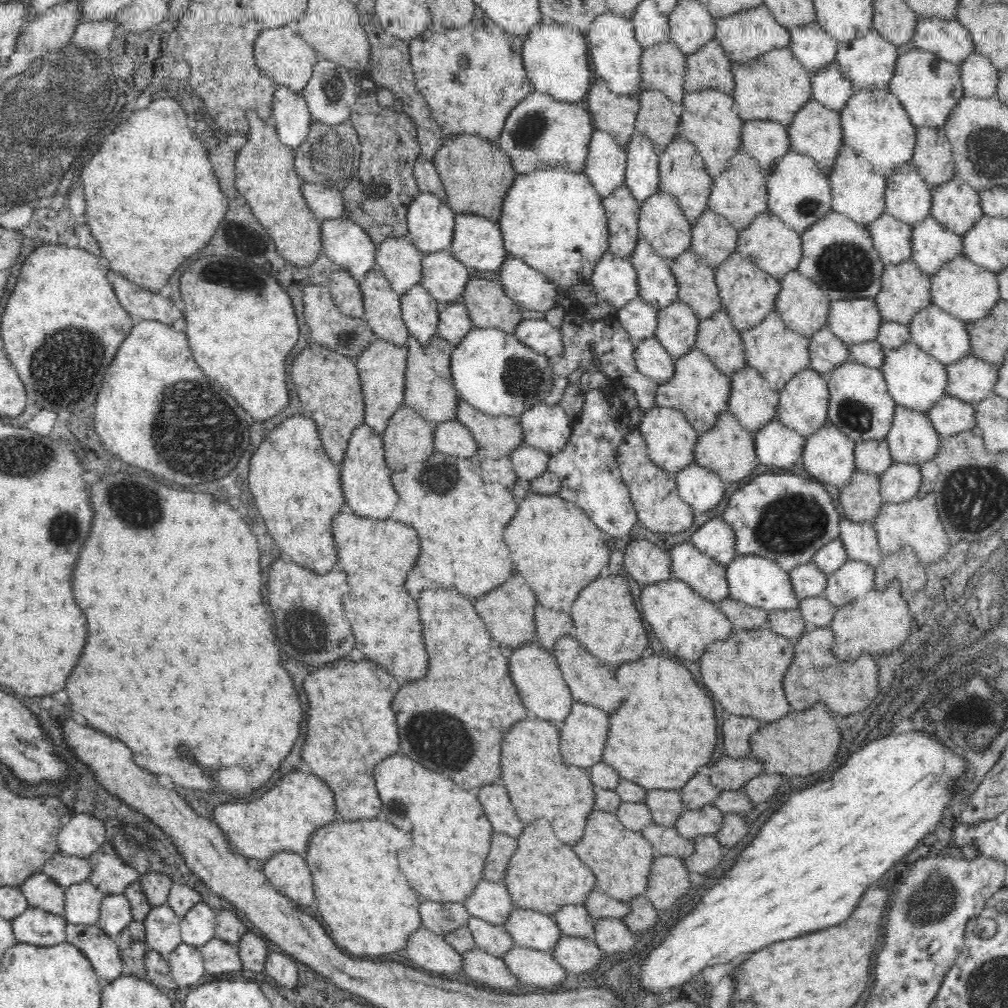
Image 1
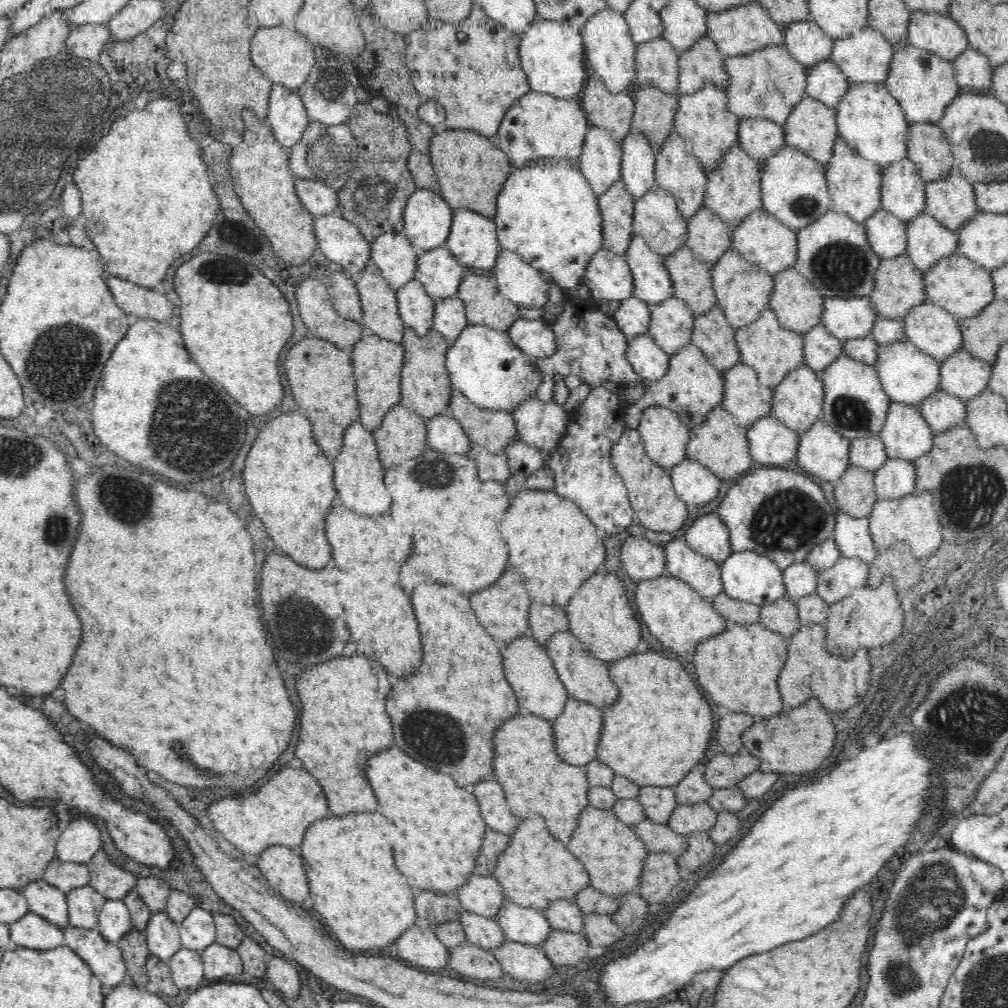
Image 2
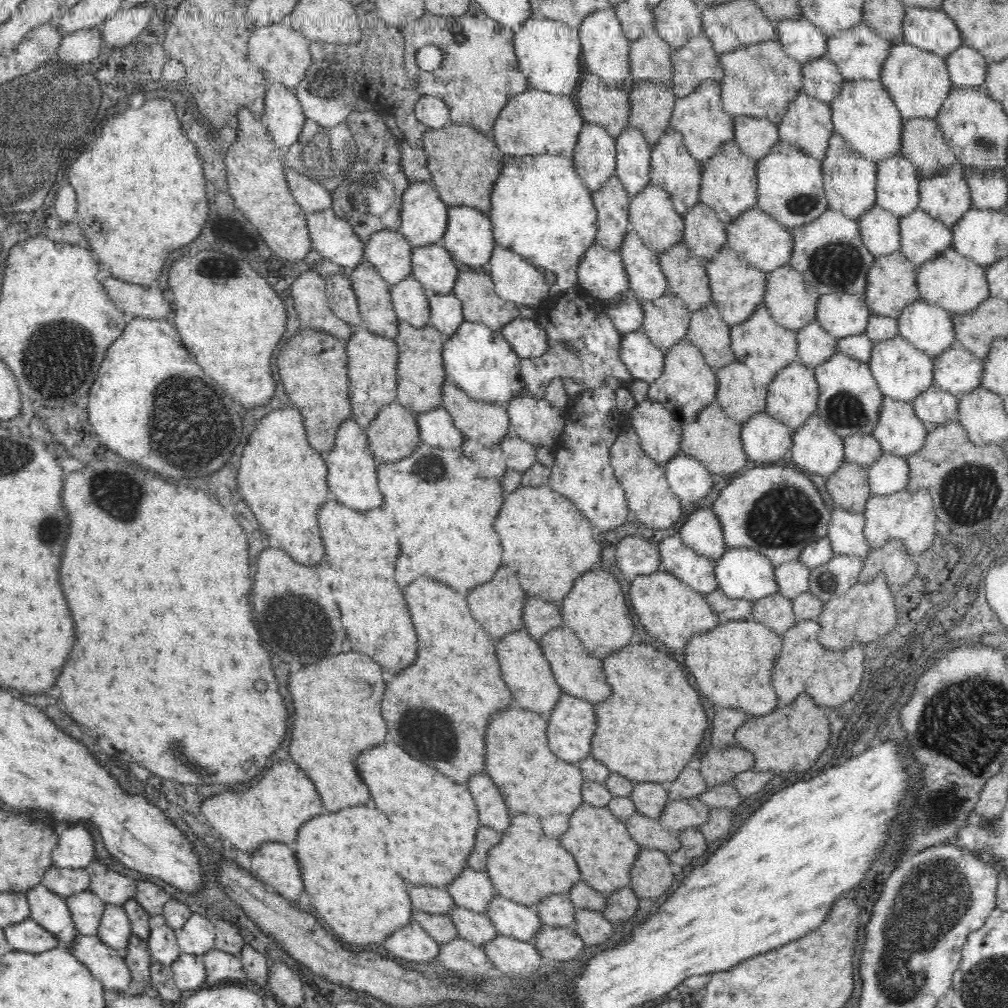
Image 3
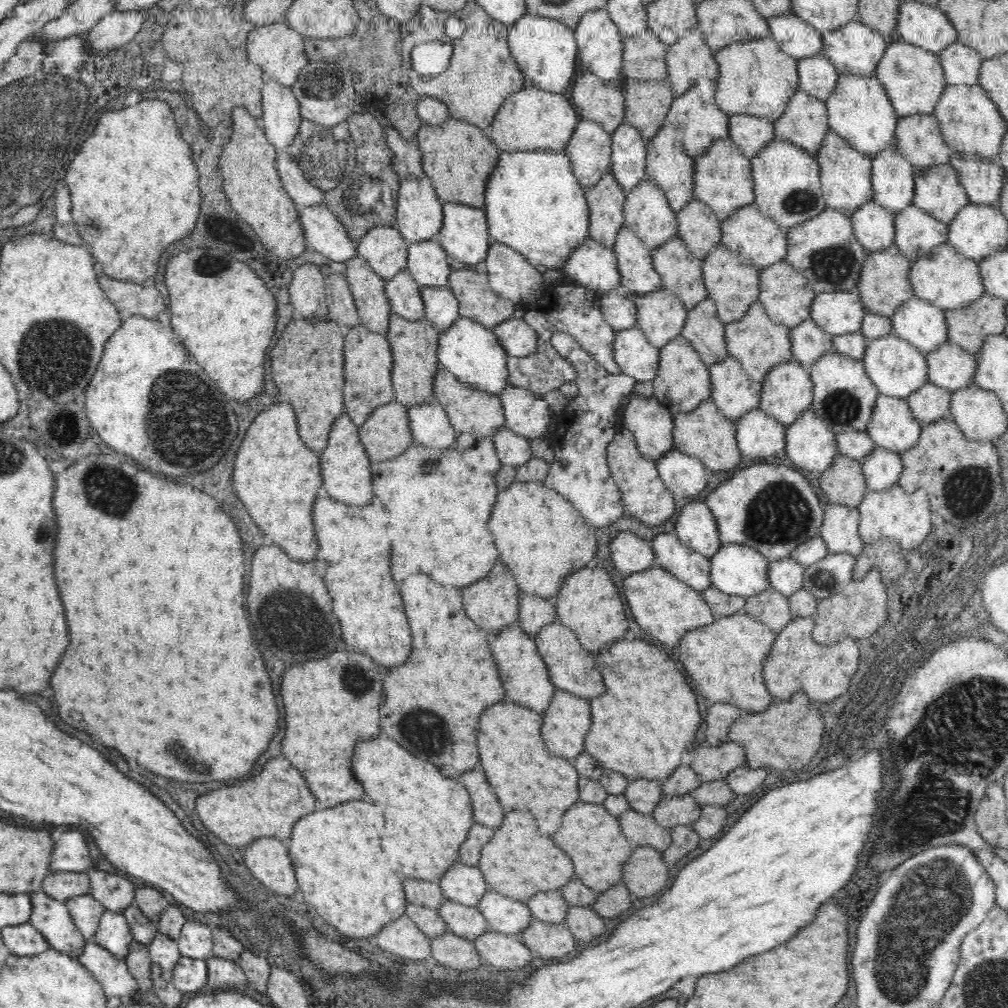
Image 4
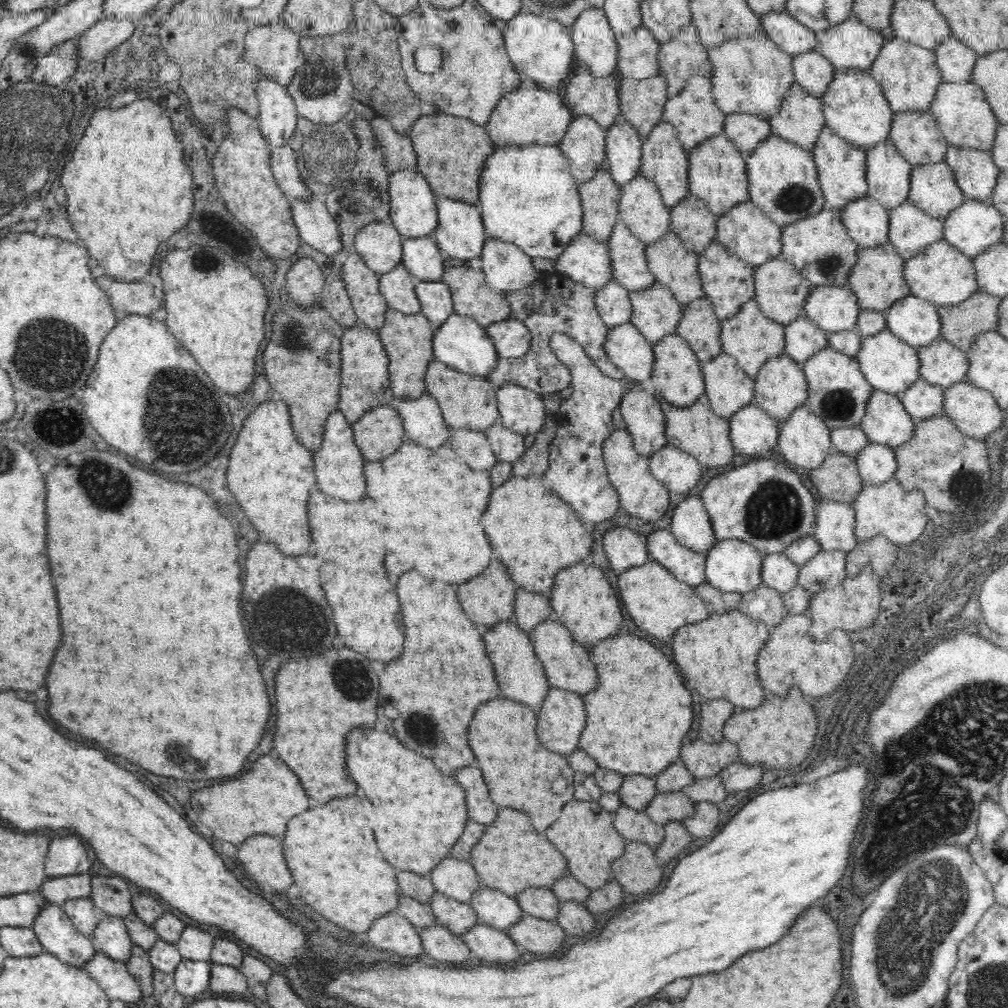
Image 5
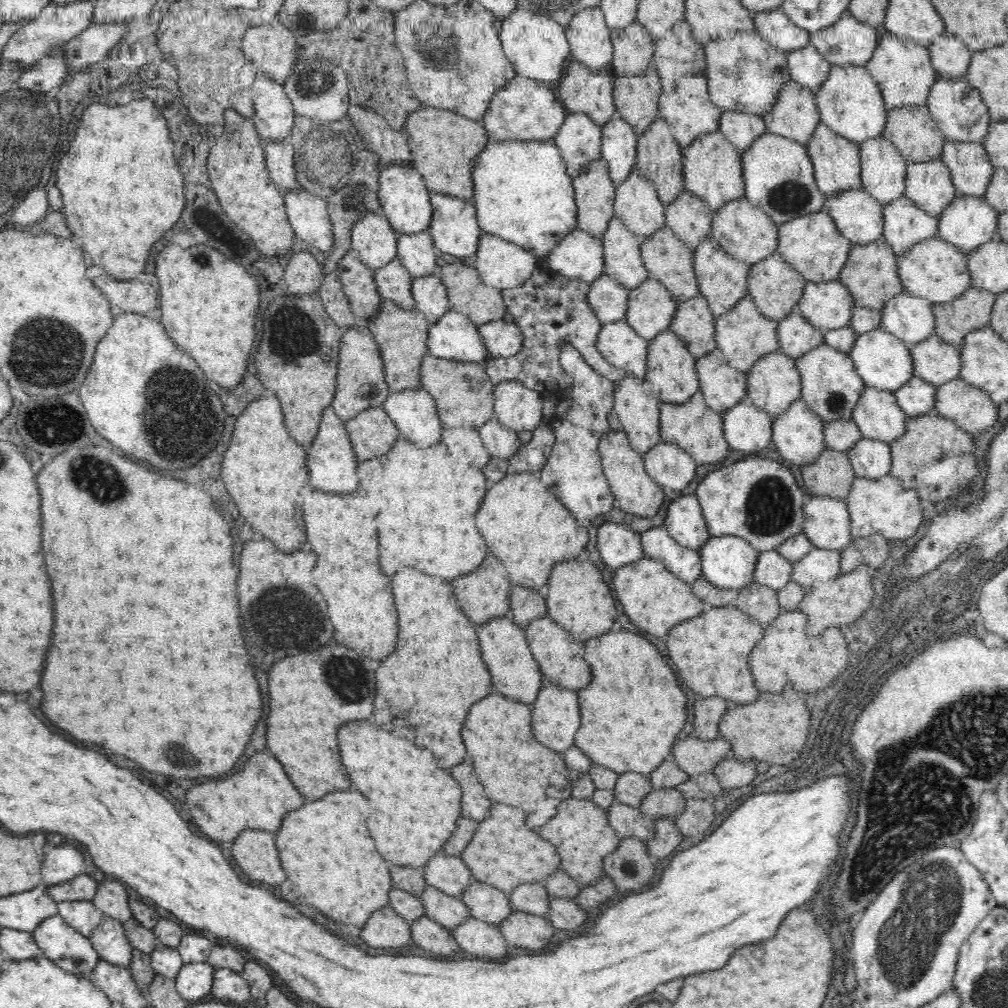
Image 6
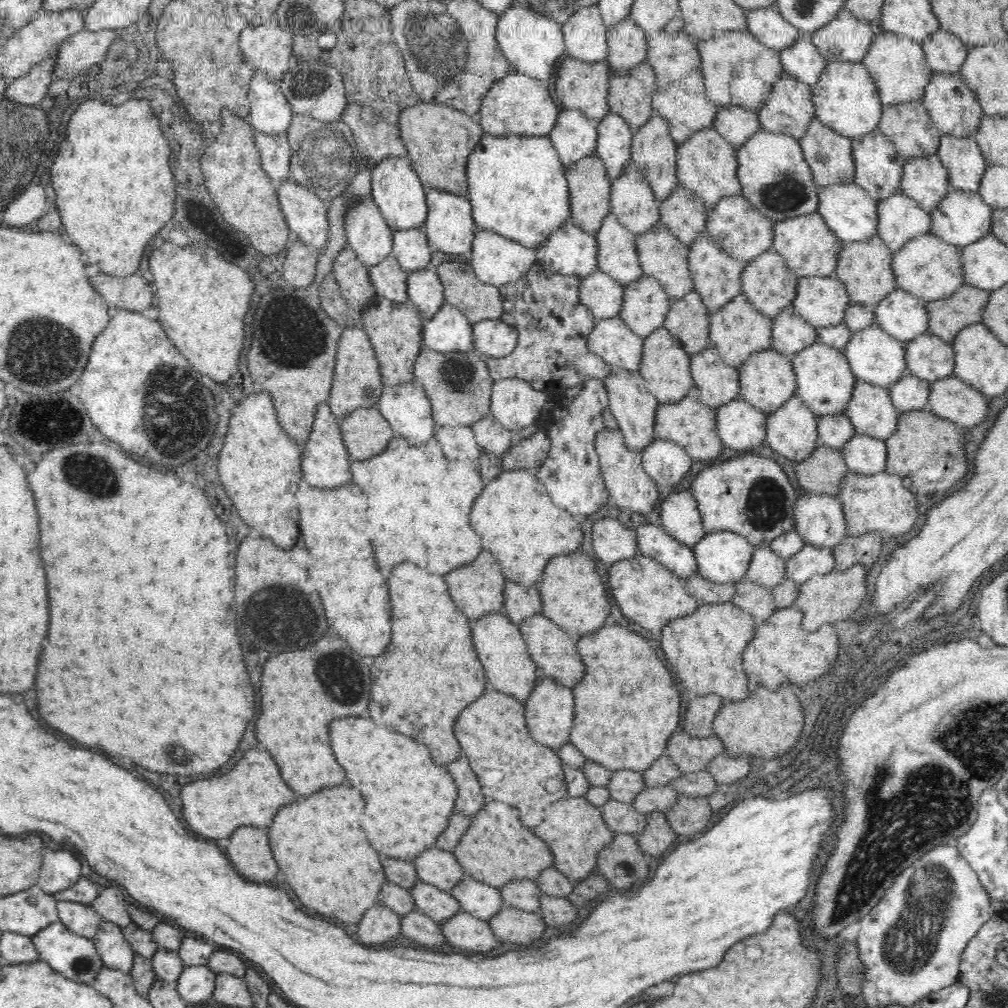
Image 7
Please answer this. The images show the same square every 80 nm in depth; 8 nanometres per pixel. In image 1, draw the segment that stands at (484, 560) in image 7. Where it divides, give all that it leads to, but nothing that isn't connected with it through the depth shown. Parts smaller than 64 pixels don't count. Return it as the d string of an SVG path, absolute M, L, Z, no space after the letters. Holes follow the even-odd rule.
M514 574L514 576L510 578L510 582L506 582L504 586L492 590L492 592L482 596L482 598L478 598L478 600L474 602L476 612L485 622L492 638L500 644L506 652L536 642L534 606L537 604L537 598L534 598L532 590L526 586L526 582L524 582L524 578L522 578L520 574Z

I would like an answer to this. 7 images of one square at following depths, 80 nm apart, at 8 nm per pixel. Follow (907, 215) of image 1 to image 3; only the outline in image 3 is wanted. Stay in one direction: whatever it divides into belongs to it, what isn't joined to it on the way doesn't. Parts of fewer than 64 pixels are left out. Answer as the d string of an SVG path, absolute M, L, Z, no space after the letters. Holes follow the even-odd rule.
M900 152L875 162L875 202L897 217L919 206L919 173Z

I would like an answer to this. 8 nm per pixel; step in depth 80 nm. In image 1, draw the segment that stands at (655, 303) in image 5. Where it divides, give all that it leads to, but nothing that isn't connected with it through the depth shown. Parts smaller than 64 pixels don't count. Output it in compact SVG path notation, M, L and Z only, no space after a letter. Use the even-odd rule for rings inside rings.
M676 300L657 310L656 339L674 359L680 358L695 347L699 320L688 303Z

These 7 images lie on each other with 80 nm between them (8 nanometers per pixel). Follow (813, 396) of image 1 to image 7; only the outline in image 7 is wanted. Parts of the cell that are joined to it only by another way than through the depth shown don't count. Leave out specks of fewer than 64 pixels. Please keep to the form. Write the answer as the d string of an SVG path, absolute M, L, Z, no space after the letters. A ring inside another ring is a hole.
M774 348L757 350L749 354L737 368L737 373L738 396L766 414L776 410L787 398L795 394L796 381L791 359Z

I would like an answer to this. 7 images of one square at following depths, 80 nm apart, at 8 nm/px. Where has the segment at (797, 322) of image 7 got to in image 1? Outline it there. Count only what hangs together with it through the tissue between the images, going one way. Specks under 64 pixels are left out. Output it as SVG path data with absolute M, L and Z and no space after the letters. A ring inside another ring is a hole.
M828 326L809 338L810 368L826 376L841 363L851 360L849 345L840 340Z

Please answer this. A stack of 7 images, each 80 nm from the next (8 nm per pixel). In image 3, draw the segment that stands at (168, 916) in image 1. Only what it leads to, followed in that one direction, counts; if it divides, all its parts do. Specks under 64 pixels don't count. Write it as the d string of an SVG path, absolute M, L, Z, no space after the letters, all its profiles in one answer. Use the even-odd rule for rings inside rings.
M165 924L151 930L150 939L147 941L151 959L164 967L172 967L181 956L177 937Z

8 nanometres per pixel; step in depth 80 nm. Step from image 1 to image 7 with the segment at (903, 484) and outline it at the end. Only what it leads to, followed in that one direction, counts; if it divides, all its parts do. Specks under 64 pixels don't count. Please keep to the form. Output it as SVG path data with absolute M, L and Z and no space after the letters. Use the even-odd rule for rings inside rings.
M855 432L840 452L852 473L869 475L886 470L886 447L880 439Z

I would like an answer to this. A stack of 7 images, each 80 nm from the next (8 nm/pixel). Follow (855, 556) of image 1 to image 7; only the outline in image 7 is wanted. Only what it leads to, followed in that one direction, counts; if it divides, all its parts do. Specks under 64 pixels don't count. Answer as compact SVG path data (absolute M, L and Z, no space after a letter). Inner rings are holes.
M796 492L793 529L806 544L832 548L847 534L837 495Z

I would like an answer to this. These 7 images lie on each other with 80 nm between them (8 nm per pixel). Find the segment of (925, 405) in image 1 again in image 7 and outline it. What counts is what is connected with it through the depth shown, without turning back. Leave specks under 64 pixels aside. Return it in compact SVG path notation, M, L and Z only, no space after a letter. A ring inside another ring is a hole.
M877 324L862 330L851 331L850 338L842 348L851 373L860 381L887 388L902 375L907 374L903 342L885 333Z

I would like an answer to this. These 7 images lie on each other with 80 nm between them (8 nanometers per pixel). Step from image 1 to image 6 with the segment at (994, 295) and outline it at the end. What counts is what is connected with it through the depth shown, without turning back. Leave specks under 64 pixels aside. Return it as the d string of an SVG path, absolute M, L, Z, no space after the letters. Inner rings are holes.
M938 236L912 243L908 252L897 256L897 276L904 290L912 296L929 300L932 304L951 301L972 284L966 255L957 246Z

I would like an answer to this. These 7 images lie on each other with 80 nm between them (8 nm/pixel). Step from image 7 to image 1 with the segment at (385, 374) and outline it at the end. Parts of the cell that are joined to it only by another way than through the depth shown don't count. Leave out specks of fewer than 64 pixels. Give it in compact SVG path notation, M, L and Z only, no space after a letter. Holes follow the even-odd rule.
M438 335L432 337L429 343L419 343L415 338L409 336L406 347L405 404L434 425L456 421L459 395L453 385L449 365L455 345Z

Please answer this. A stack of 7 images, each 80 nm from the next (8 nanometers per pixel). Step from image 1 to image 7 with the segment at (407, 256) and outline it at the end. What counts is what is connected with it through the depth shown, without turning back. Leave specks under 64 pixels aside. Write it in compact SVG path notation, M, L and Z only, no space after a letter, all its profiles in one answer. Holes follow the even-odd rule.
M355 193L354 200L346 204L342 224L348 246L367 268L376 266L390 254L393 229L388 226L370 195Z

